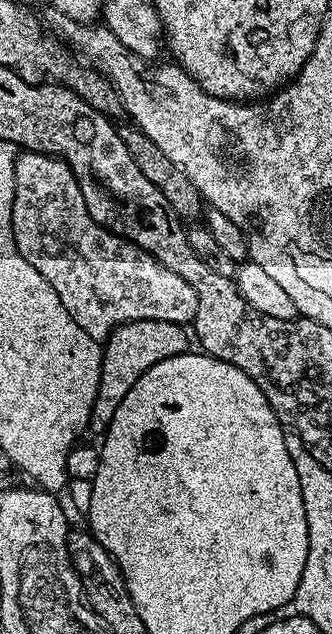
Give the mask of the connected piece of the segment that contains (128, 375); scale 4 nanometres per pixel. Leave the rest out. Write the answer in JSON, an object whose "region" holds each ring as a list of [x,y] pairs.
{"region":[[[146,319],[119,325],[108,336],[108,340],[102,345],[100,386],[92,408],[91,432],[96,432],[96,435],[103,434],[114,411],[118,411],[118,403],[122,403],[126,391],[130,391],[130,387],[135,381],[143,373],[150,371],[150,367],[154,367],[154,363],[162,363],[162,359],[170,359],[174,355],[185,352],[184,332],[185,330],[181,326],[174,323]]]}

